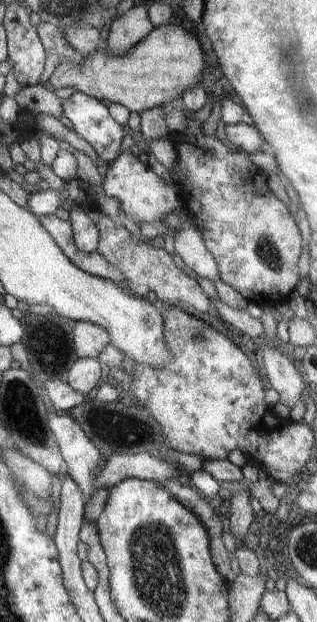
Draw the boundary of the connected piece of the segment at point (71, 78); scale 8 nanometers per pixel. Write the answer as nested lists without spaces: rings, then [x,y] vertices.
[[[172,21],[167,24],[161,24],[153,28],[133,49],[130,49],[125,55],[106,55],[106,50],[95,51],[85,56],[83,63],[70,63],[70,61],[60,61],[55,71],[50,75],[48,82],[54,89],[61,87],[74,87],[96,100],[107,99],[111,103],[118,103],[126,107],[129,111],[140,113],[145,109],[159,107],[173,99],[181,98],[193,84],[199,84],[201,73],[205,71],[205,55],[199,46],[197,39],[181,26],[175,25]]]

